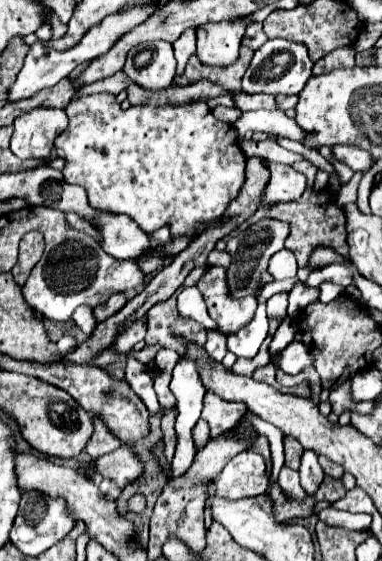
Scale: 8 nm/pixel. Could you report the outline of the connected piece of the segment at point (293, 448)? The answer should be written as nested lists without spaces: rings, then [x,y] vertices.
[[[286,437],[286,441],[284,441],[284,453],[286,453],[286,467],[298,469],[300,455],[302,455],[302,445],[296,439]]]

